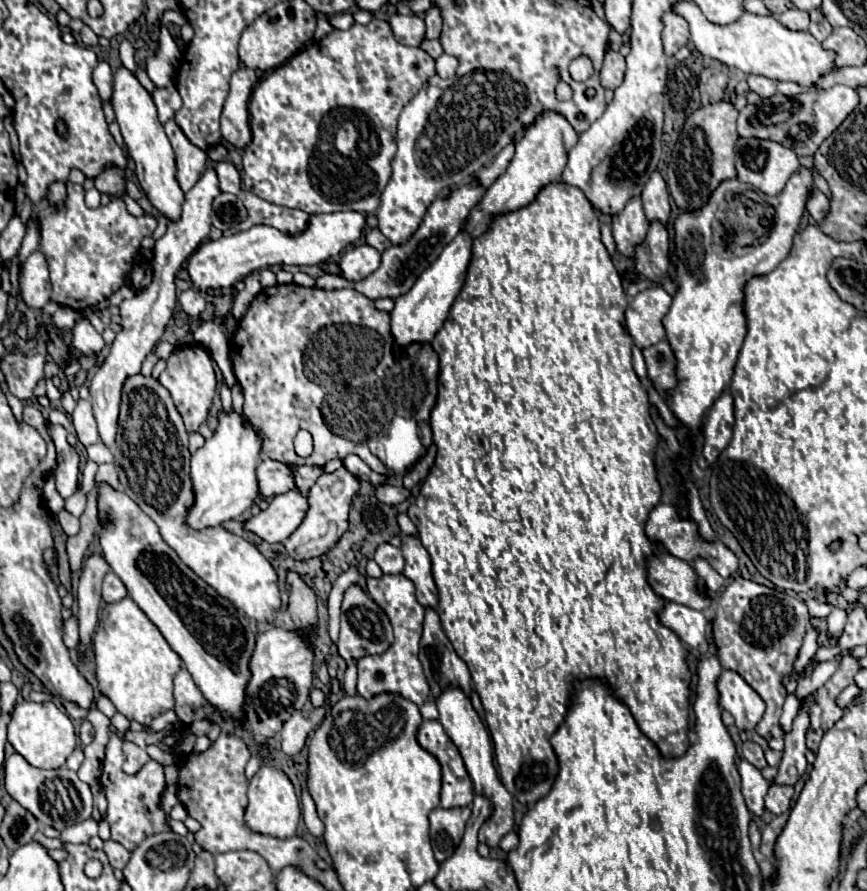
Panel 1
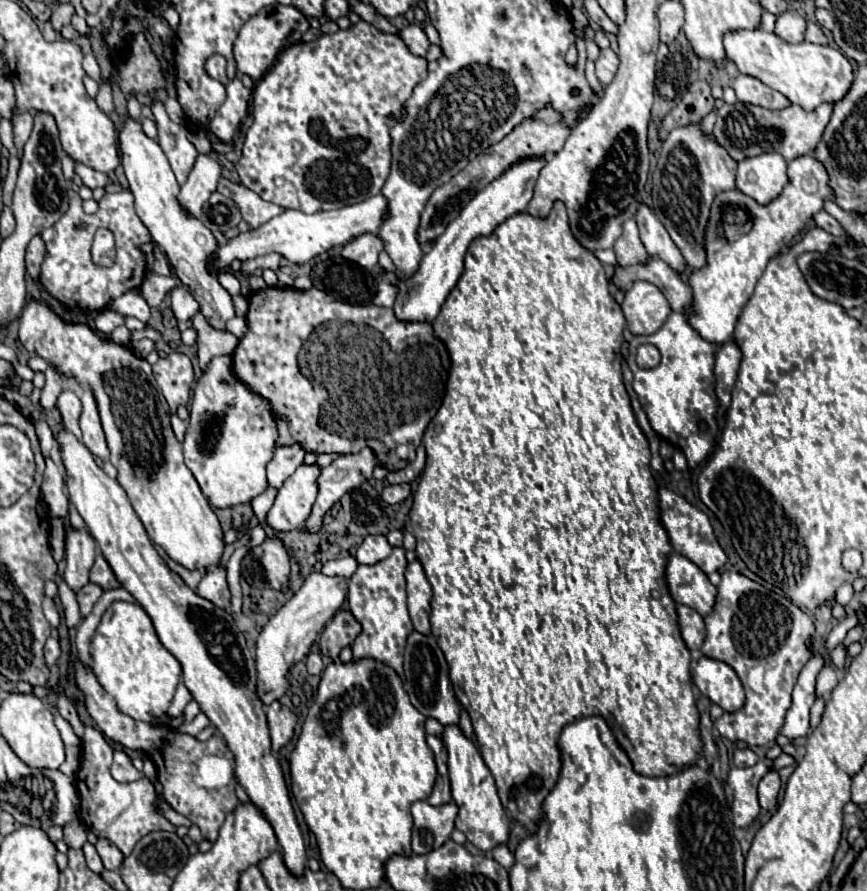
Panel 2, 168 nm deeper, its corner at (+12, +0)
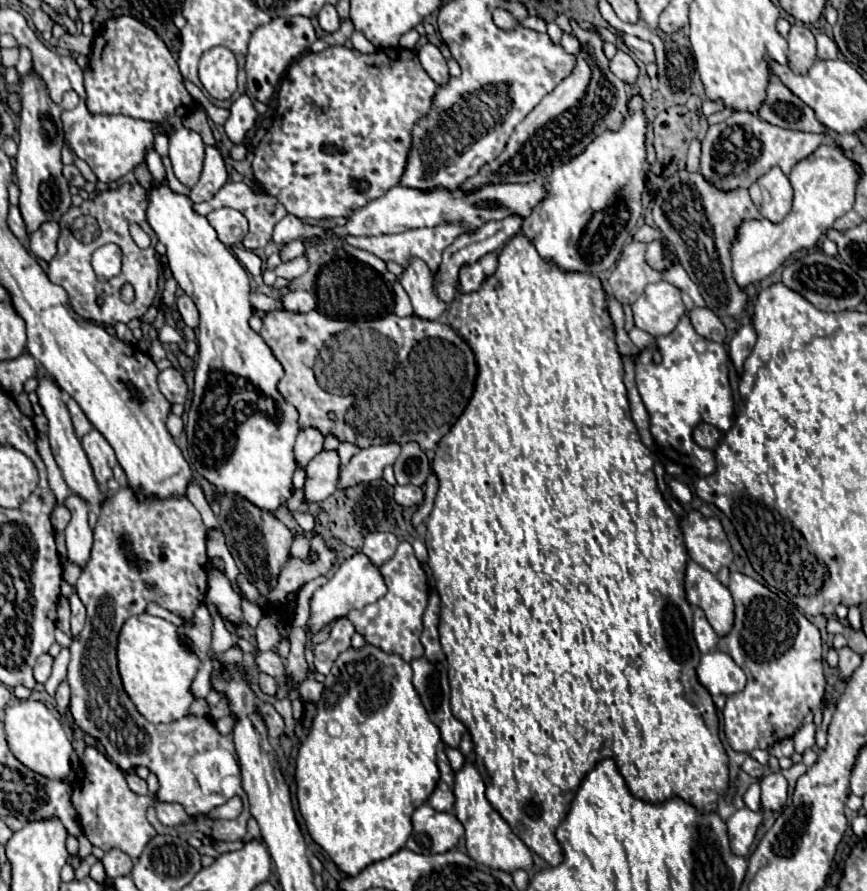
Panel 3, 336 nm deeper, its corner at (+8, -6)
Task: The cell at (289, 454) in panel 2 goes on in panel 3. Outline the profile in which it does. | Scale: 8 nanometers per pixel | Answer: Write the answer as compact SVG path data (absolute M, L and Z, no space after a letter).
M306 428L298 434L296 446L294 446L298 468L304 468L316 454L322 452L322 442L324 442L324 436L316 428Z

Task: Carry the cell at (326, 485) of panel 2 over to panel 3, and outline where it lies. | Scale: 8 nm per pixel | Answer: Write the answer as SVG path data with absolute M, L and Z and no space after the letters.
M394 442L360 450L356 456L352 456L352 460L346 464L346 468L340 470L338 490L346 490L350 486L382 478L384 466L394 464L398 454L400 454L400 446Z

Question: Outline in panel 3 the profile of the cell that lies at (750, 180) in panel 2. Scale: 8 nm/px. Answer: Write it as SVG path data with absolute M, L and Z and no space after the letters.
M774 166L750 186L750 198L764 218L780 222L792 208L792 186L788 176Z

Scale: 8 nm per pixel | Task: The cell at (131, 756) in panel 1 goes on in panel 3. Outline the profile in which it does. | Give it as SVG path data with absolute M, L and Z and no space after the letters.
M126 772L126 782L128 782L130 790L136 792L136 794L150 794L148 788L146 788L146 780L142 780L138 774L134 774L134 772Z

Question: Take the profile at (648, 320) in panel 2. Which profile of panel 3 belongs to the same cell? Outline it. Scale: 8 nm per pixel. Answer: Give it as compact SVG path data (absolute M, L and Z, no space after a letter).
M662 280L658 284L646 286L644 294L632 304L632 312L634 324L640 330L652 336L664 336L676 328L686 308L680 292L672 284Z

